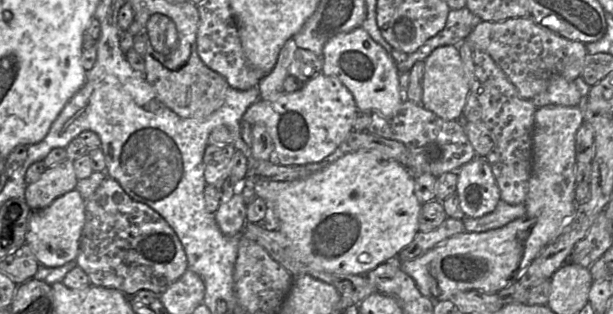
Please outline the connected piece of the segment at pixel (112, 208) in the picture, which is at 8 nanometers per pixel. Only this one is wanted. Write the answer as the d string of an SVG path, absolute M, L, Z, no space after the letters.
M109 176L85 200L85 224L75 261L88 275L92 285L121 290L129 295L150 290L159 296L188 269L182 243L168 222L147 204L130 198L120 184Z

